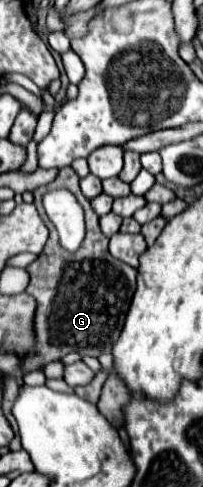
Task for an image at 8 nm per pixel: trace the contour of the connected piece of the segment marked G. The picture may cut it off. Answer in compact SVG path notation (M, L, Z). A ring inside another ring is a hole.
M63 167L53 183L37 187L33 191L33 197L35 197L33 205L37 207L43 223L49 227L49 239L45 245L45 251L27 267L31 281L25 293L35 297L37 301L35 319L33 319L35 345L31 351L27 351L19 359L21 373L41 369L49 361L61 359L71 351L77 351L81 355L85 353L91 357L97 357L99 353L109 353L123 329L125 315L135 291L135 277L137 277L137 269L113 259L113 255L107 251L109 239L101 233L99 217L93 213L89 201L83 197L79 189L79 177L71 167ZM59 187L69 189L85 211L87 235L77 253L63 253L57 241L57 231L53 229L53 223L47 219L41 205L41 195L49 189L59 189Z

